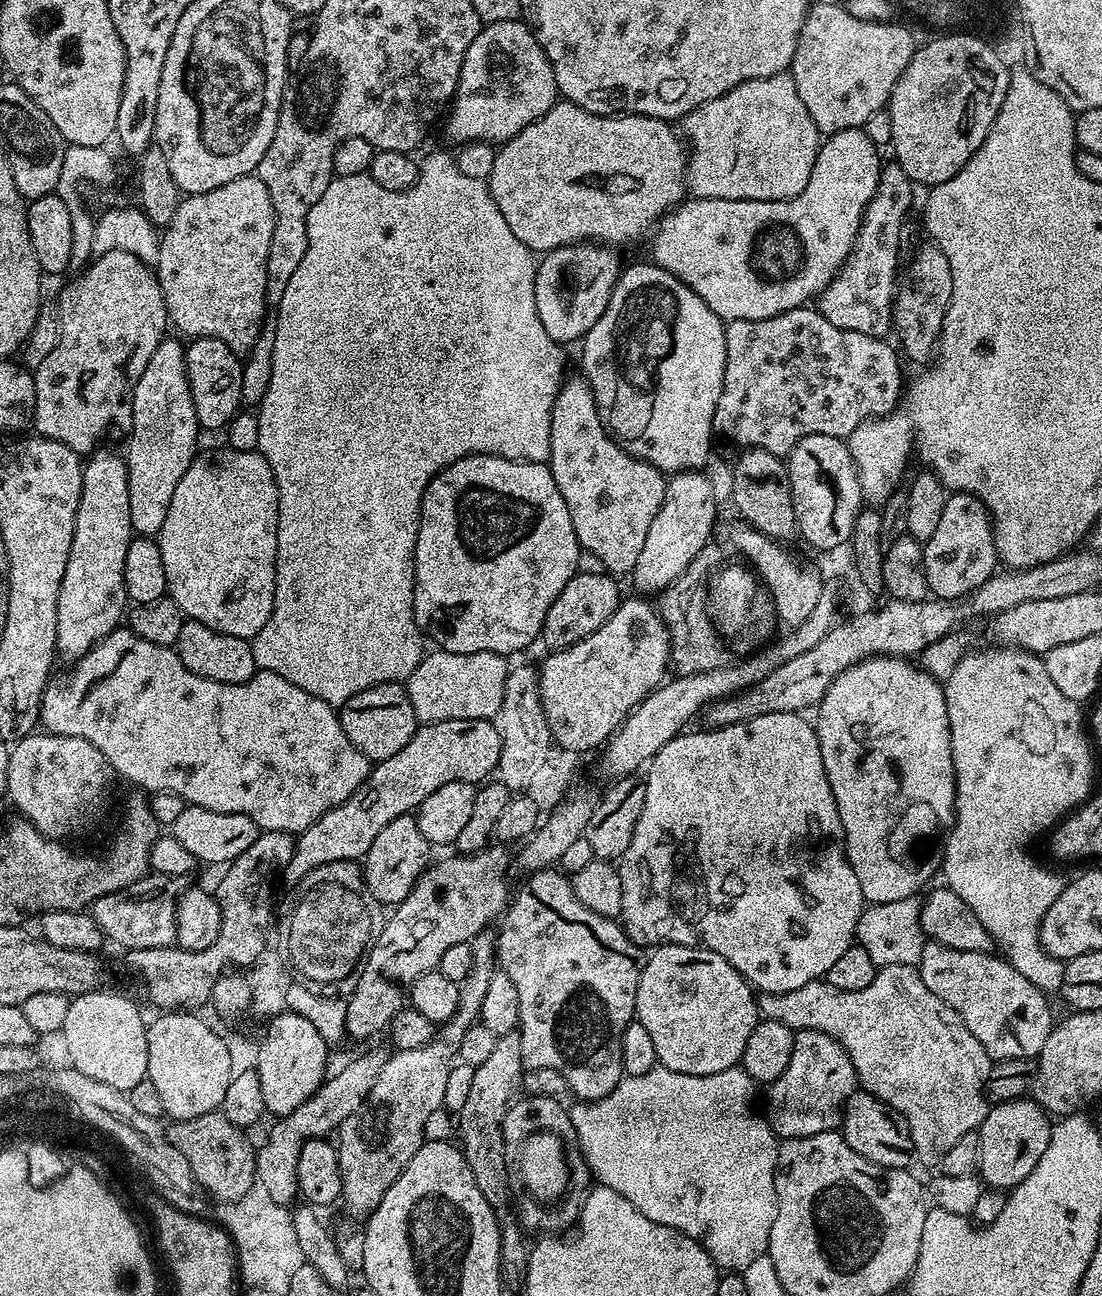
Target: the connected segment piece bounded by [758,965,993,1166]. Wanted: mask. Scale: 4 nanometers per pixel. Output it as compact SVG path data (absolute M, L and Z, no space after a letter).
M886 965L877 971L874 982L870 982L866 990L839 992L823 979L818 979L786 994L761 995L758 1007L765 1020L782 1022L793 1030L818 1030L839 1042L854 1066L859 1087L906 1118L917 1161L939 1165L946 1150L950 1150L962 1134L976 1132L986 1118L990 1107L986 1085L993 1061L986 1050L982 1050L978 1038L966 1030L966 1022L962 1022L960 1015L946 1006L926 982L922 982L919 971L913 966Z

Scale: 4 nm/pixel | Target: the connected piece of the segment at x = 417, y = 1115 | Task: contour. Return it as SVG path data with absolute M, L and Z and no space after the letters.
M481 934L471 941L471 945L473 966L468 977L459 984L458 1010L439 1029L438 1038L414 1050L393 1051L363 1106L340 1123L334 1143L344 1187L342 1205L352 1216L367 1217L378 1202L382 1202L388 1187L396 1181L398 1174L402 1174L402 1170L406 1170L410 1158L414 1158L424 1145L428 1119L436 1111L441 1111L450 1061L457 1055L466 1030L480 1019L482 997L490 987L490 978L497 963L496 946L491 935Z

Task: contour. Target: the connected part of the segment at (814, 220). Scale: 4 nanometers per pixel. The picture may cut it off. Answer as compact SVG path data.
M847 128L841 132L831 133L821 143L820 152L817 154L814 162L814 170L810 170L810 182L806 182L806 190L802 190L802 194L798 194L793 200L685 199L677 204L672 211L661 216L655 225L654 231L651 233L651 236L653 235L651 263L658 265L659 268L666 270L670 274L674 274L674 278L678 278L683 284L690 286L690 290L694 290L694 294L698 294L698 298L702 298L702 302L706 302L706 306L710 306L710 310L714 310L714 314L718 314L720 319L725 322L729 320L774 318L783 312L805 307L809 302L815 301L822 289L836 277L836 272L842 267L845 258L852 253L852 248L856 245L860 219L864 216L864 211L870 202L870 198L874 198L874 190L880 181L882 171L880 152L881 149L878 145L870 142L870 138L866 138L863 128Z

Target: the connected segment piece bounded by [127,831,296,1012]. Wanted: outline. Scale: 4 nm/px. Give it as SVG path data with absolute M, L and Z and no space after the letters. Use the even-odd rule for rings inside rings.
M261 831L250 842L250 850L242 850L238 858L234 858L231 864L223 869L220 881L214 887L214 895L218 906L222 910L222 930L206 950L182 950L175 946L167 948L147 948L146 950L131 949L127 953L128 964L136 971L140 984L144 987L144 996L164 1012L177 1010L200 1010L203 1004L211 1001L211 991L221 975L233 968L236 970L248 970L253 967L265 955L264 943L268 940L268 927L272 924L272 904L268 899L272 896L272 883L278 880L284 867L290 862L296 845L293 833L290 832L266 832Z

